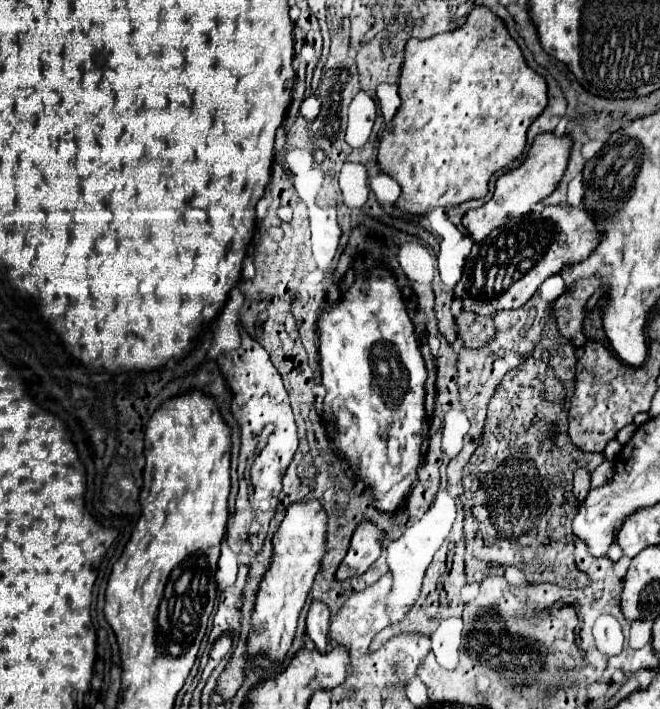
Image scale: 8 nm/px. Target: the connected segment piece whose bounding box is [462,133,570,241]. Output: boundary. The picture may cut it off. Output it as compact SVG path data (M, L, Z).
M554 133L538 135L538 139L534 139L534 143L530 147L526 161L518 169L498 177L492 199L486 205L482 205L478 209L470 209L464 215L462 223L468 229L468 233L474 237L474 241L486 239L496 227L502 227L510 219L526 215L532 209L532 205L536 205L544 197L552 195L554 189L558 187L562 175L566 173L568 157L570 157L570 135L562 135L562 137L558 137Z

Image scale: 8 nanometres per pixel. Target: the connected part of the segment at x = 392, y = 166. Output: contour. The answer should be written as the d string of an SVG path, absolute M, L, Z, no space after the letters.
M476 7L468 15L466 23L462 27L458 27L458 31L434 35L426 41L410 39L406 43L406 51L404 51L404 65L402 65L402 75L400 75L400 81L398 81L398 89L400 89L402 105L398 107L394 119L386 125L384 133L380 137L378 163L380 163L382 173L390 175L402 187L402 193L400 193L400 199L396 201L396 207L400 207L402 211L412 213L412 215L424 215L426 209L430 209L430 207L452 207L452 205L460 205L460 203L470 201L470 199L484 197L488 193L490 177L494 173L502 171L502 169L506 169L512 161L516 161L524 153L526 131L528 131L530 123L534 123L534 119L542 113L542 109L546 109L546 103L548 103L548 91L546 91L544 77L540 77L534 69L528 67L526 59L522 57L522 51L520 51L518 43L508 35L506 23L500 17L496 17L488 7Z

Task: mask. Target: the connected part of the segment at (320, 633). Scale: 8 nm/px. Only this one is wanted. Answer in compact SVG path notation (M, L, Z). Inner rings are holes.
M312 603L308 617L306 617L306 635L314 641L320 653L326 653L330 649L330 609L324 603Z

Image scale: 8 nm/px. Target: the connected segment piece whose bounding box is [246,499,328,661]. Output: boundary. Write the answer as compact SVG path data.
M318 499L298 501L286 509L286 517L272 539L272 565L258 589L258 601L254 607L252 629L248 637L248 659L254 659L258 653L266 653L274 661L282 661L286 657L294 639L298 615L306 603L306 597L322 563L322 555L326 553L326 523L328 513Z

